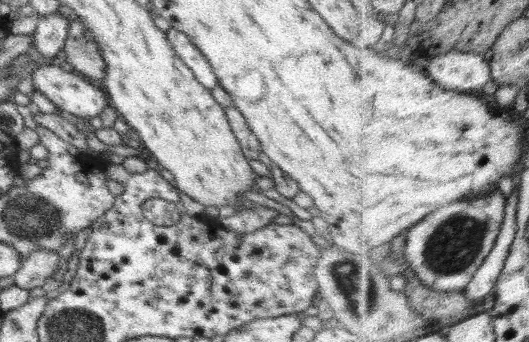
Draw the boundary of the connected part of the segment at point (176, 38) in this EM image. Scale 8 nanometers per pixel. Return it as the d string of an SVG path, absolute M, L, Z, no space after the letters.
M171 28L167 33L168 43L176 55L193 71L199 83L212 90L218 86L218 80L204 54L179 30Z

